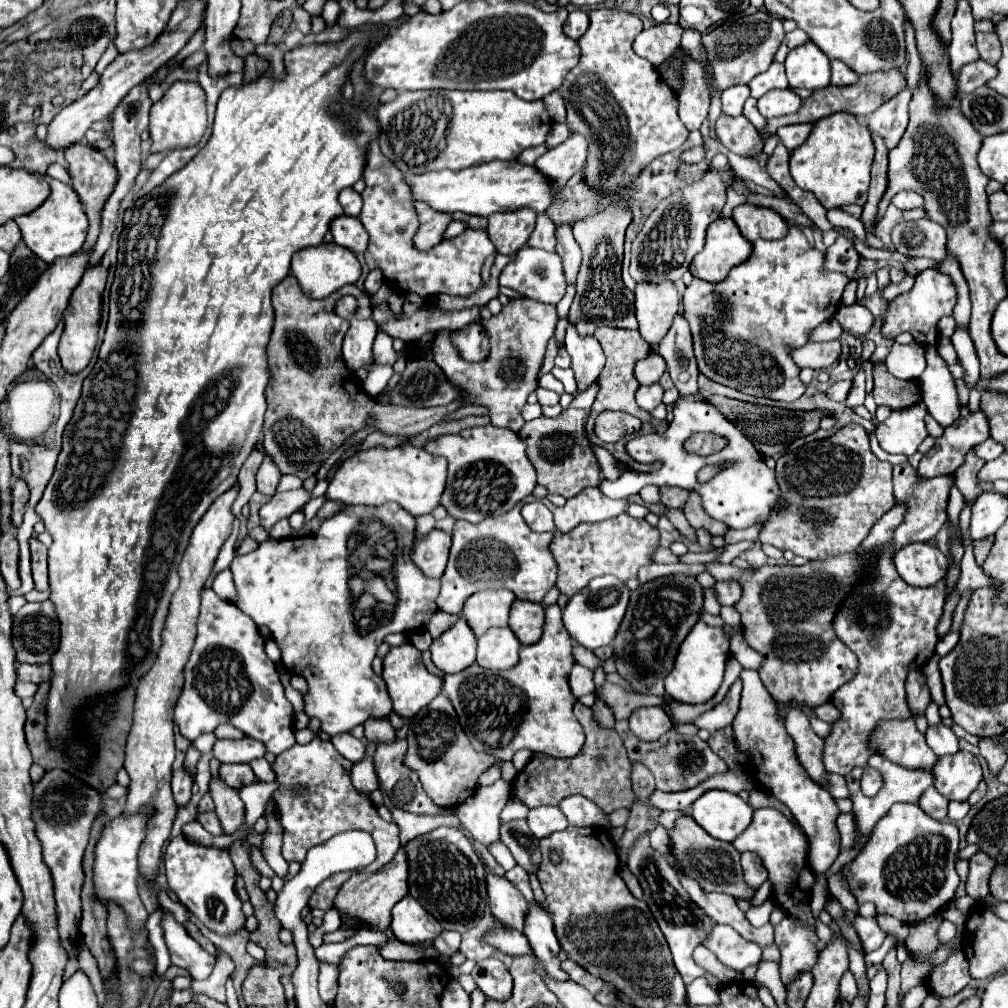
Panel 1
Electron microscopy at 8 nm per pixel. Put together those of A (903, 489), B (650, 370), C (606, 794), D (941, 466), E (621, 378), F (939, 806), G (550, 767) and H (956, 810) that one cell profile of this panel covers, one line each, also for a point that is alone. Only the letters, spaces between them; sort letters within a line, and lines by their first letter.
A
B
C G
D
E
F
H

